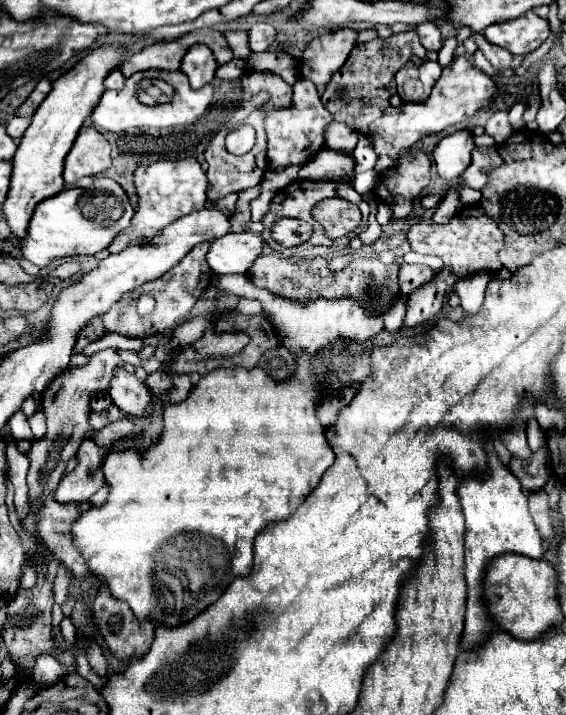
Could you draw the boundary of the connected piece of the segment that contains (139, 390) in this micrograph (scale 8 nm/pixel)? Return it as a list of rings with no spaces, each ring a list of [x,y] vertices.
[[[116,368],[108,394],[122,412],[132,416],[144,416],[152,404],[150,388],[124,368]]]

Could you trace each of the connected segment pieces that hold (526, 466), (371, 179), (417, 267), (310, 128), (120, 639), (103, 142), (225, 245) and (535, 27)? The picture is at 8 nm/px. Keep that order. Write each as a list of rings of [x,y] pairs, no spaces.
[[[538,450],[528,460],[512,458],[510,470],[520,480],[524,490],[538,492],[538,490],[544,488],[544,484],[550,478],[550,472],[548,472],[548,452],[546,450]]]
[[[370,170],[361,173],[361,176],[357,174],[353,180],[353,185],[356,191],[361,190],[360,195],[365,195],[372,191],[376,180],[378,180],[378,173],[376,174],[374,170]]]
[[[400,264],[400,272],[398,272],[398,286],[402,294],[410,294],[416,288],[424,286],[426,282],[430,282],[434,276],[432,268],[422,266],[422,264]]]
[[[298,80],[294,84],[294,104],[290,110],[272,112],[266,118],[268,132],[268,162],[274,168],[286,168],[290,164],[308,162],[320,148],[324,148],[324,128],[332,122],[330,112],[324,108],[316,86],[310,80]]]
[[[102,588],[98,590],[96,594],[96,600],[92,604],[94,608],[94,618],[96,618],[96,626],[100,626],[100,634],[104,636],[104,642],[106,646],[112,650],[112,654],[120,660],[130,660],[134,656],[142,656],[152,640],[154,640],[154,626],[150,620],[136,620],[134,612],[128,608],[128,604],[116,600],[108,588]]]
[[[84,126],[64,160],[66,186],[76,184],[84,176],[96,176],[112,166],[108,140],[92,126]]]
[[[228,232],[210,244],[206,262],[216,274],[246,274],[262,252],[262,238],[254,232]]]
[[[526,12],[520,18],[488,26],[484,36],[490,44],[506,48],[514,56],[526,56],[550,36],[550,24],[534,12]]]

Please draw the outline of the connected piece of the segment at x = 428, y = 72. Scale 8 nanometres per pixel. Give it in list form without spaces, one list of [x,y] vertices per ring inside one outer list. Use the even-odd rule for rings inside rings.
[[[426,60],[422,64],[406,64],[398,74],[396,74],[396,84],[398,84],[398,94],[406,102],[424,102],[430,96],[432,84],[442,74],[442,66],[434,60]]]

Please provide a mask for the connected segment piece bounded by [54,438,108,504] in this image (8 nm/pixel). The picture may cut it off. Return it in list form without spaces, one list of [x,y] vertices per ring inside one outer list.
[[[86,438],[78,450],[78,460],[80,460],[78,466],[72,472],[62,476],[58,490],[54,492],[54,498],[62,504],[66,502],[80,504],[80,502],[90,500],[90,496],[96,494],[100,488],[98,478],[104,478],[102,466],[104,466],[106,456],[108,456],[106,448]]]

